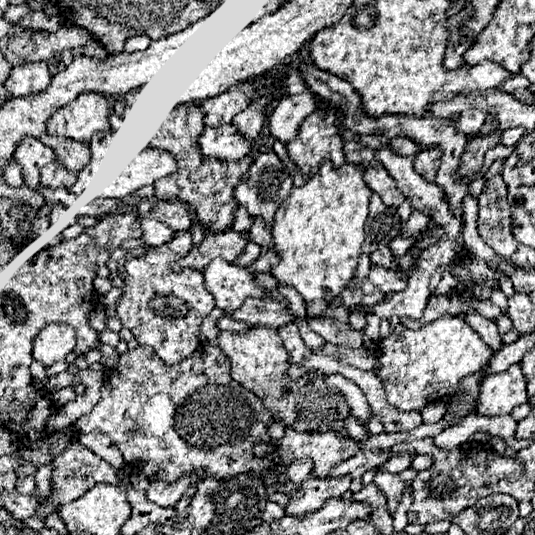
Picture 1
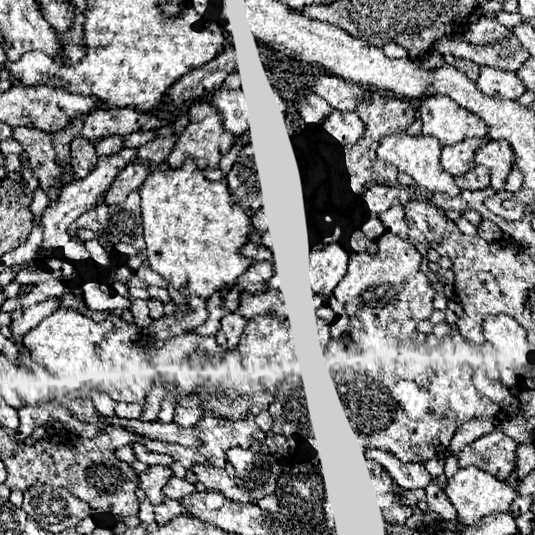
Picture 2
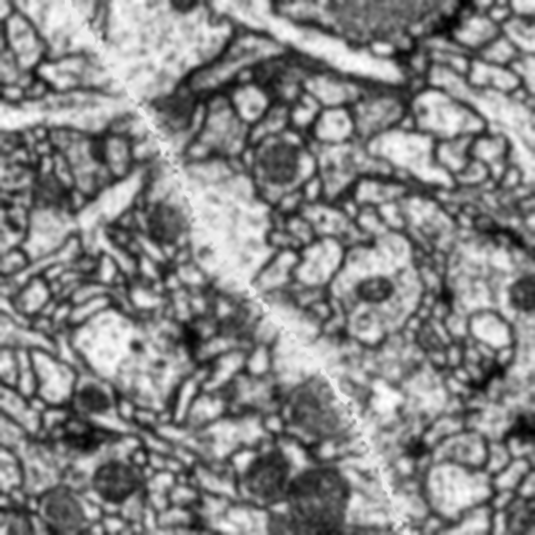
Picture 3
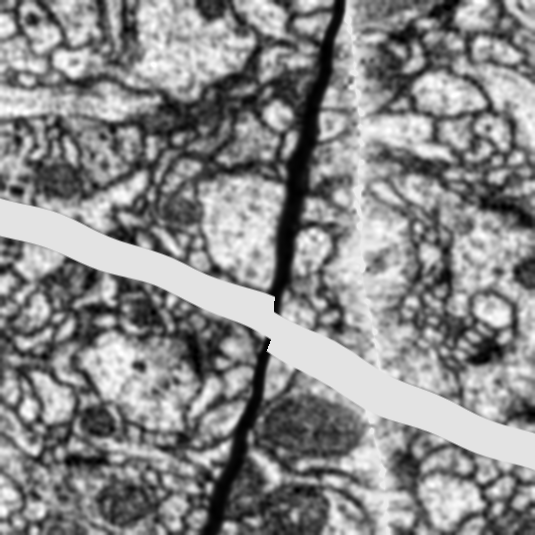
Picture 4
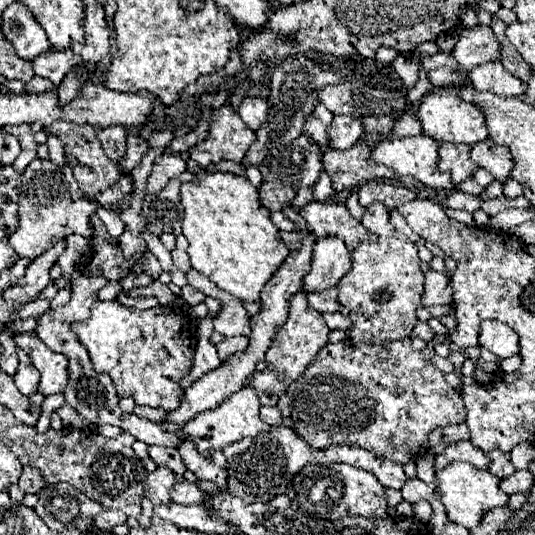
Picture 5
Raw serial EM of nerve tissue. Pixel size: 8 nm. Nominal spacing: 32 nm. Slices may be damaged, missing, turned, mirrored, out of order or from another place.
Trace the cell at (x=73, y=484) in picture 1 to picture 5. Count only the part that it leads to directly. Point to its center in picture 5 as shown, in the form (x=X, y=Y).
(x=466, y=451)

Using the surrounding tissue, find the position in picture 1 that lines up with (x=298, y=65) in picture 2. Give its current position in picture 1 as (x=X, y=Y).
(x=257, y=78)

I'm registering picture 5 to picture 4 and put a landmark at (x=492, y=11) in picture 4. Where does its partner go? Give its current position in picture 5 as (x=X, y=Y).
(x=494, y=42)

